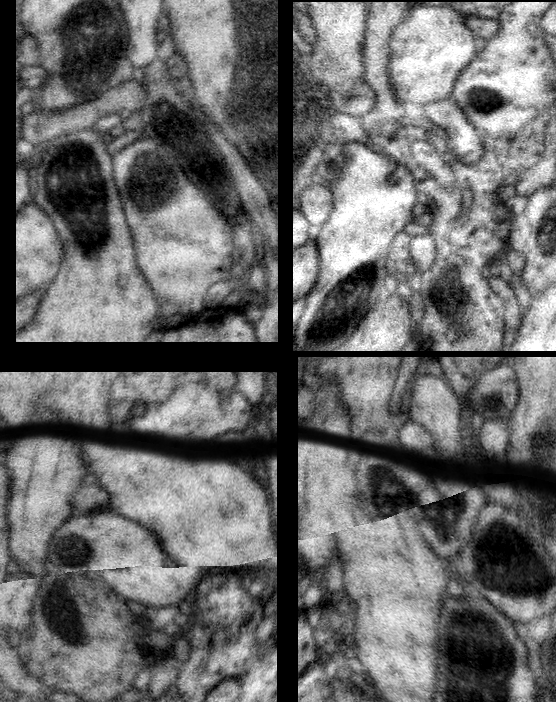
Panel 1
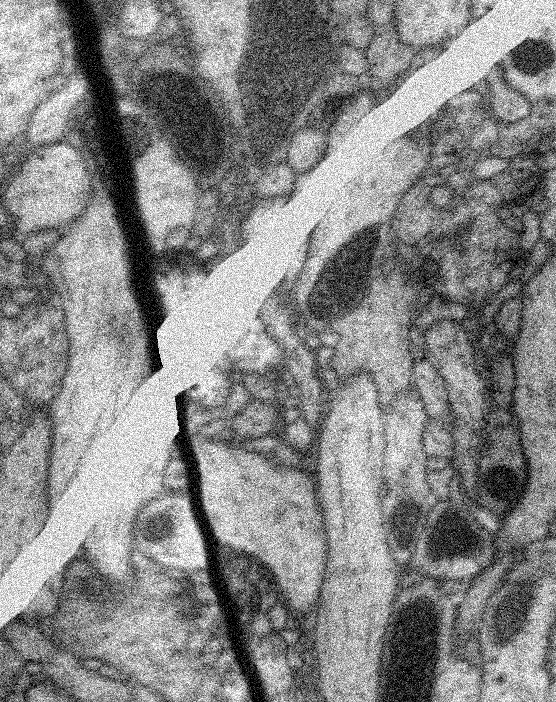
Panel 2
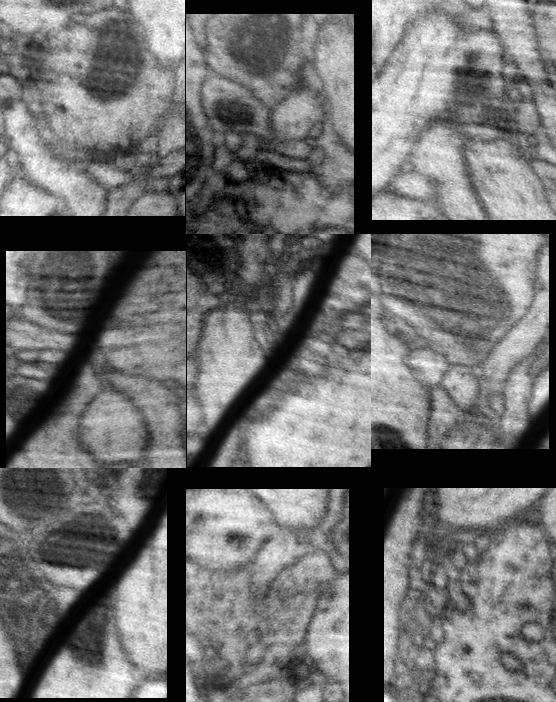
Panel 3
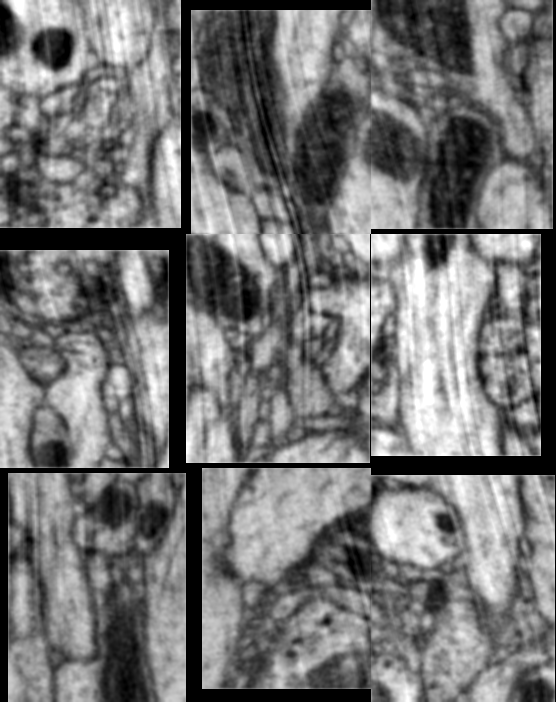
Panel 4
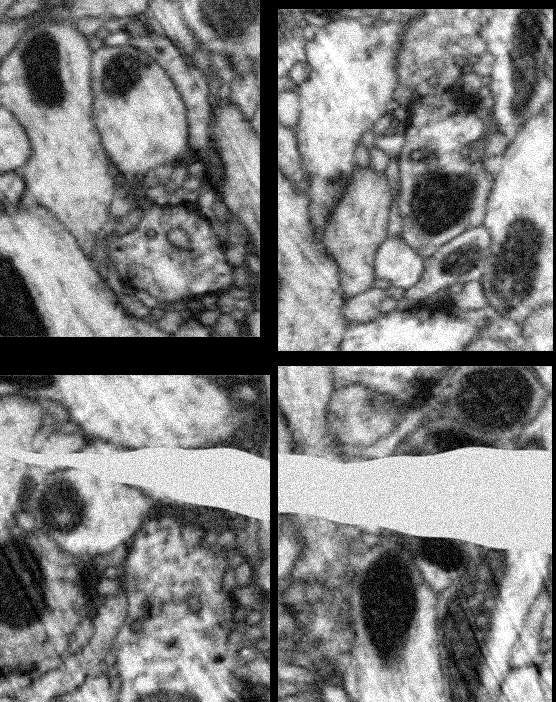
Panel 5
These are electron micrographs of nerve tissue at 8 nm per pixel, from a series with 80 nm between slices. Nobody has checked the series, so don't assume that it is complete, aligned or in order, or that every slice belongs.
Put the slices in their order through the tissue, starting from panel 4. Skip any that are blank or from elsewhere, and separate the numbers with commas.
4, 2, 1, 3, 5

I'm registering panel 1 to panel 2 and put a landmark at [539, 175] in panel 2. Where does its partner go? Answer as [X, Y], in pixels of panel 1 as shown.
[508, 229]

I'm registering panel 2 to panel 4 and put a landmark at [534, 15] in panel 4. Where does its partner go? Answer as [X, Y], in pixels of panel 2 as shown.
[49, 2]

